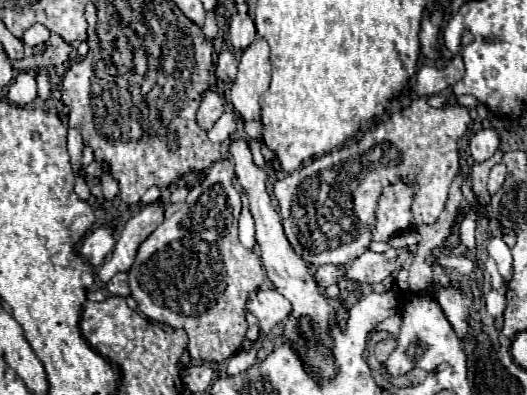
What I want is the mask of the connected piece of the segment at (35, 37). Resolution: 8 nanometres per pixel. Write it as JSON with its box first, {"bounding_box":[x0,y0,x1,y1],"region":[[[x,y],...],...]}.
{"bounding_box":[22,24,50,48],"region":[[[34,24],[34,26],[30,26],[30,28],[24,32],[22,42],[24,42],[26,46],[30,46],[30,48],[36,48],[36,46],[46,44],[48,38],[50,38],[50,30],[48,30],[46,26],[42,26],[42,24]]]}

